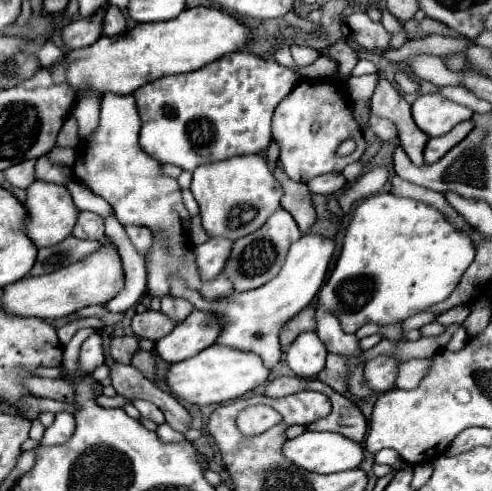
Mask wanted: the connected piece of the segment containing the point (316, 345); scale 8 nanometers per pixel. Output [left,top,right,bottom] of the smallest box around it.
[285,333,325,377]

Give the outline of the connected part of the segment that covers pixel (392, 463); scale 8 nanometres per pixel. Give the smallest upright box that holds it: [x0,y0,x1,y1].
[375,449,407,469]

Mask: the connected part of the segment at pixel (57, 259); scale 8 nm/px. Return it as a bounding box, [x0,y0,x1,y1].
[27,237,99,277]

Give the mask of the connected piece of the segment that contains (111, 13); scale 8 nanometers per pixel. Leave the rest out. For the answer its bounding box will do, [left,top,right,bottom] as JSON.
[103,5,125,35]

